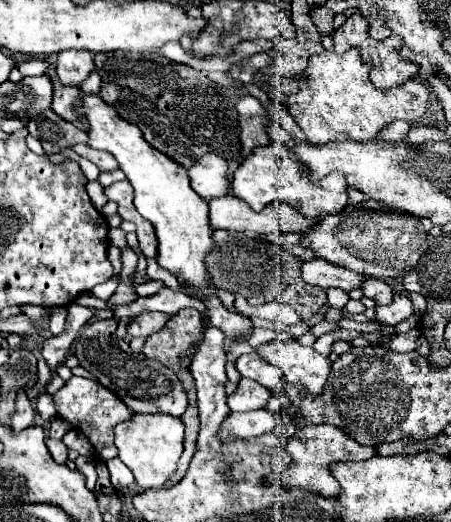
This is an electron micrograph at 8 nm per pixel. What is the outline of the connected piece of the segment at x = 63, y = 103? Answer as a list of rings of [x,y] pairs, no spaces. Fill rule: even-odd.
[[[50,71],[50,77],[52,77],[52,81],[54,81],[54,103],[52,103],[52,109],[54,109],[60,117],[64,117],[68,123],[72,123],[74,127],[86,131],[86,129],[88,129],[86,119],[84,119],[82,115],[78,117],[78,113],[76,113],[76,109],[74,109],[76,97],[80,97],[80,89],[78,89],[78,87],[64,87],[64,85],[56,79],[56,73],[54,73],[54,71]]]

